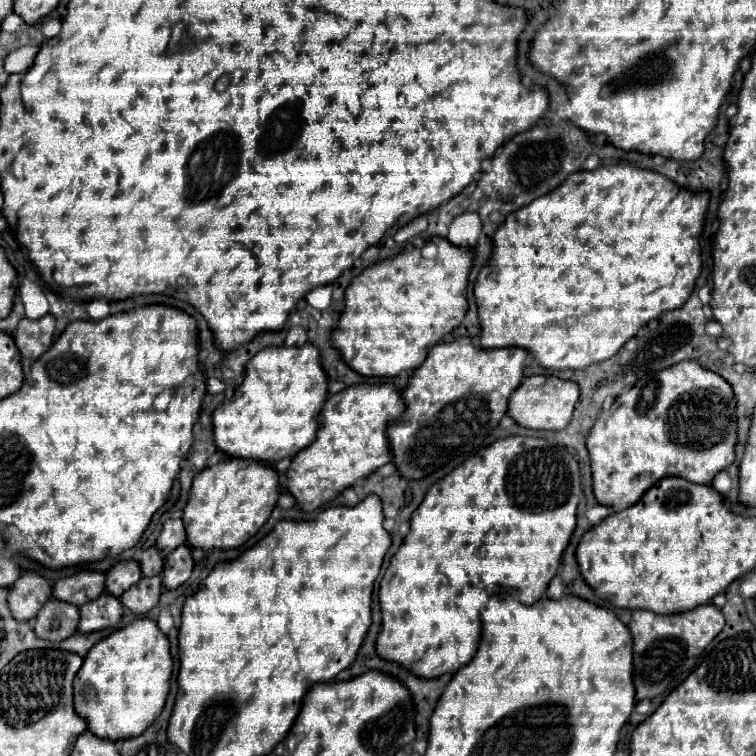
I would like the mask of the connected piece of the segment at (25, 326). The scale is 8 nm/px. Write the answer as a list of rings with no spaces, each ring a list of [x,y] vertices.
[[[44,315],[40,319],[22,319],[14,331],[14,341],[24,359],[38,359],[52,345],[56,319],[54,315]]]

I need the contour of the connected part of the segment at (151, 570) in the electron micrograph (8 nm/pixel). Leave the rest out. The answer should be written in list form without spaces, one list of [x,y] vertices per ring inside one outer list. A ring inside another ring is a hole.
[[[148,547],[148,549],[140,551],[136,559],[142,565],[142,575],[144,577],[154,577],[154,575],[162,573],[162,569],[164,569],[164,557],[160,555],[158,547]]]

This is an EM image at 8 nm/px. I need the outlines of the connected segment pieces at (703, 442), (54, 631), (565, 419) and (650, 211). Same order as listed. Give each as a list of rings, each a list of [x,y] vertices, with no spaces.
[[[680,361],[668,369],[648,373],[636,381],[630,389],[622,391],[614,405],[600,413],[590,435],[588,451],[594,475],[594,495],[598,503],[622,511],[632,507],[646,489],[650,489],[658,479],[676,475],[692,483],[710,485],[716,473],[726,469],[736,457],[738,425],[736,425],[736,395],[724,377],[712,373],[696,361]]]
[[[46,601],[44,607],[40,609],[40,613],[34,619],[34,631],[40,639],[48,639],[54,643],[60,643],[62,639],[70,637],[76,633],[76,623],[80,621],[80,609],[76,609],[76,605],[62,605],[62,601]]]
[[[530,375],[524,377],[520,389],[510,395],[508,413],[516,419],[516,423],[528,429],[548,429],[560,431],[572,421],[572,413],[576,403],[580,401],[580,387],[574,381],[566,381],[552,375]]]
[[[628,161],[614,163],[614,165],[602,165],[594,171],[576,171],[572,175],[568,175],[568,179],[554,191],[550,191],[550,193],[534,199],[530,205],[524,205],[518,211],[510,213],[506,217],[506,221],[500,225],[500,229],[494,233],[492,261],[480,271],[480,275],[476,279],[476,287],[474,287],[480,325],[482,325],[480,345],[484,349],[524,347],[534,355],[534,359],[544,369],[584,369],[592,363],[614,357],[630,337],[634,337],[644,325],[648,325],[650,319],[656,319],[664,311],[684,305],[684,301],[692,293],[694,283],[702,269],[700,237],[704,231],[708,203],[710,203],[708,191],[692,191],[688,187],[674,183],[666,175],[660,175],[650,169],[640,169],[638,165],[628,163]]]

